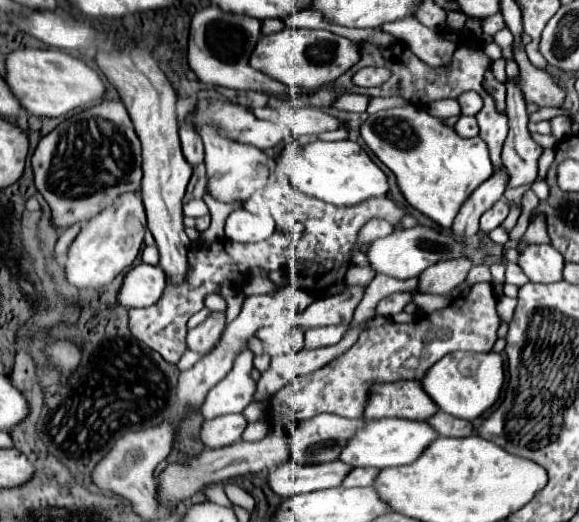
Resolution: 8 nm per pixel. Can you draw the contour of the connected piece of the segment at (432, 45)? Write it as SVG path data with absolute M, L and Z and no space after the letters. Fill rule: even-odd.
M414 17L386 23L382 31L394 35L398 41L408 43L414 55L432 69L446 69L446 65L452 61L456 43L440 37L438 31L422 25L418 19L414 21Z

